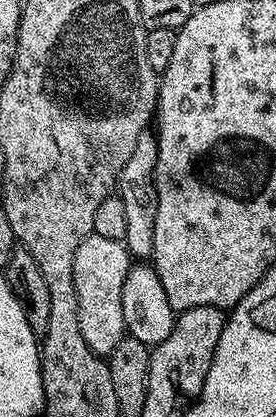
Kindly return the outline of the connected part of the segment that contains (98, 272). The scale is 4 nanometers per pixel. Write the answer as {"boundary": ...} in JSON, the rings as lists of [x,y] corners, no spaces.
{"boundary":[[[92,234],[86,236],[77,246],[77,254],[73,258],[73,282],[77,290],[77,306],[79,307],[79,329],[89,346],[89,350],[104,358],[110,356],[111,351],[121,342],[127,331],[125,314],[121,306],[121,294],[125,290],[125,278],[133,267],[133,257],[127,250],[122,239],[114,240],[108,236]]]}

